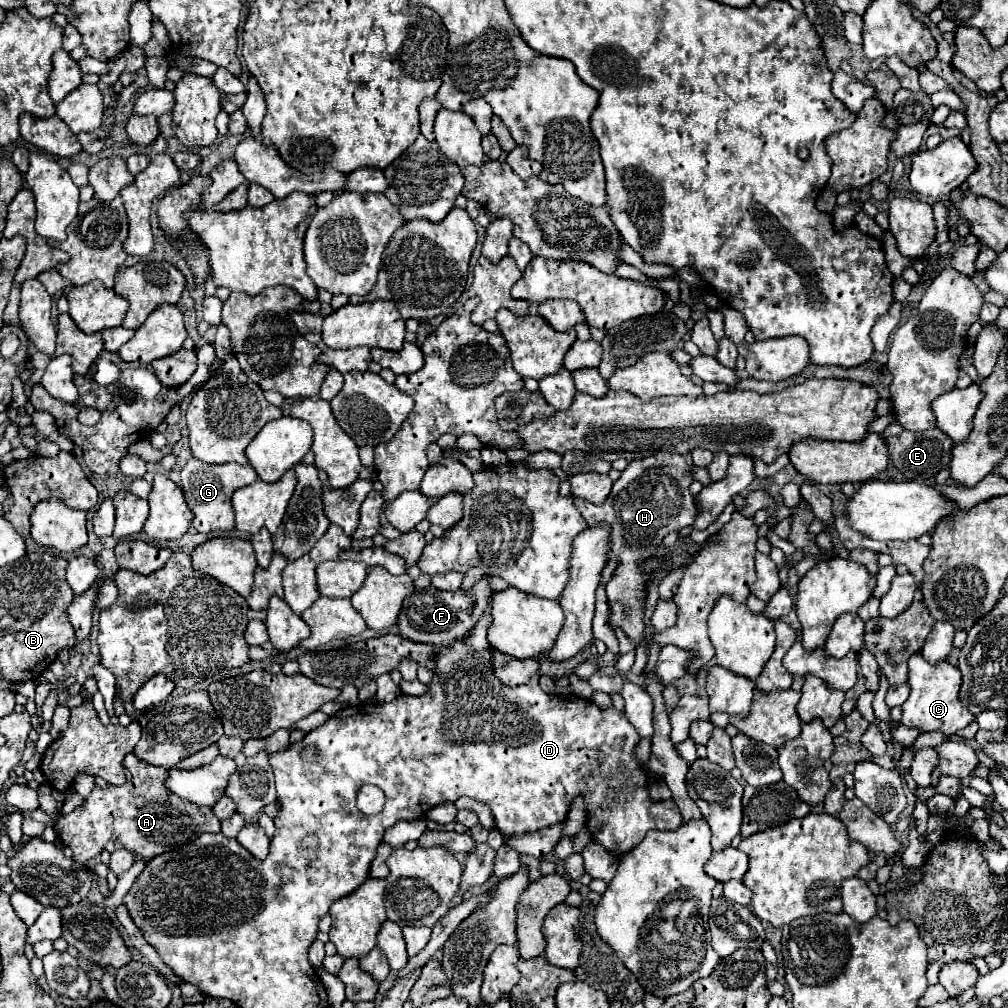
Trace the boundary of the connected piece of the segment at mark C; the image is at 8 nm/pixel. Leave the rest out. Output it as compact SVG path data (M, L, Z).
M914 653L908 661L908 683L910 683L910 697L902 705L902 725L916 727L920 733L940 731L946 737L954 735L958 729L964 729L976 717L962 705L959 691L962 675L956 667L942 661L940 665L930 665L924 661L920 653Z

